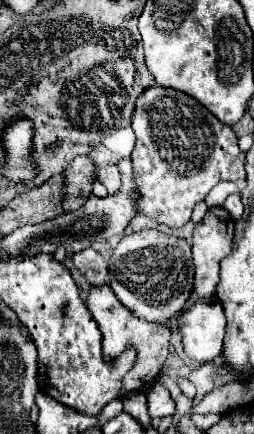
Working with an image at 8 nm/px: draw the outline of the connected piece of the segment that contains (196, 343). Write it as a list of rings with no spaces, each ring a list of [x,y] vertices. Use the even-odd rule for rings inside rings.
[[[208,296],[196,302],[180,318],[184,352],[198,364],[206,364],[220,358],[224,350],[224,328],[226,316],[216,296]]]

